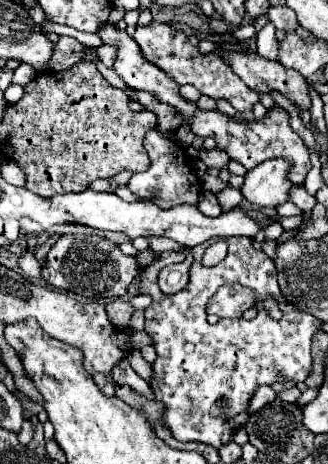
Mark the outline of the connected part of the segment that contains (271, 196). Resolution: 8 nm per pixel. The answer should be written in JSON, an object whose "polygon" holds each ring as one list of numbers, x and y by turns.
{"polygon":[[274,158,258,164,254,170,246,172,242,196,258,208,276,208,288,200,288,190,292,182,286,178,290,168,288,160]]}

